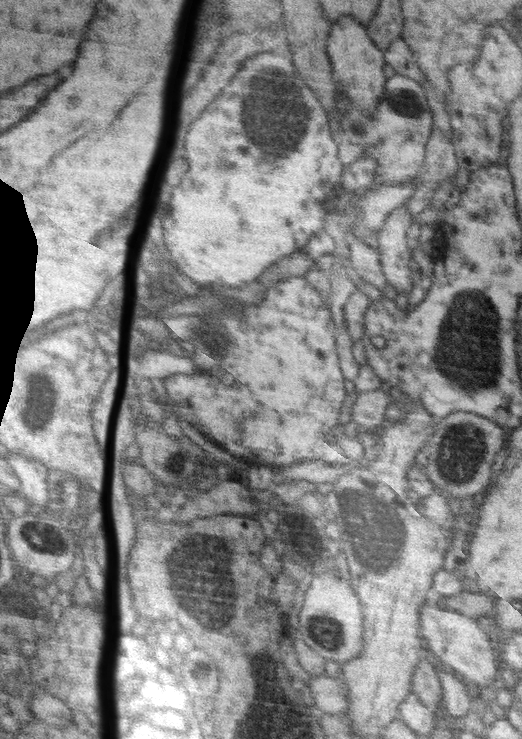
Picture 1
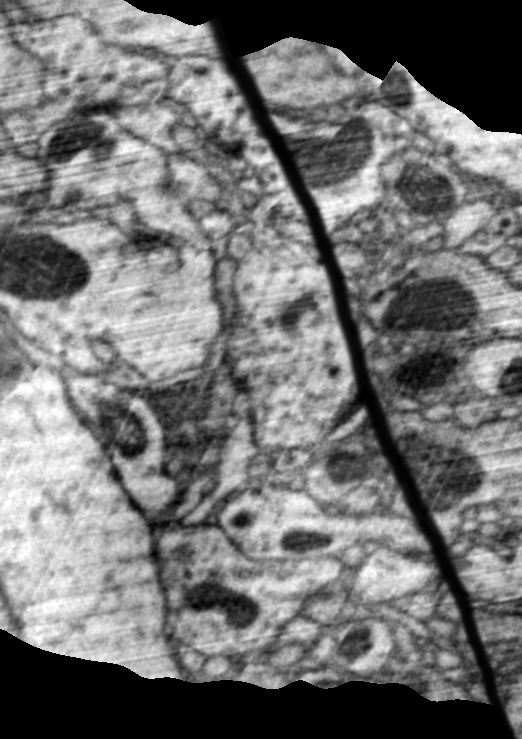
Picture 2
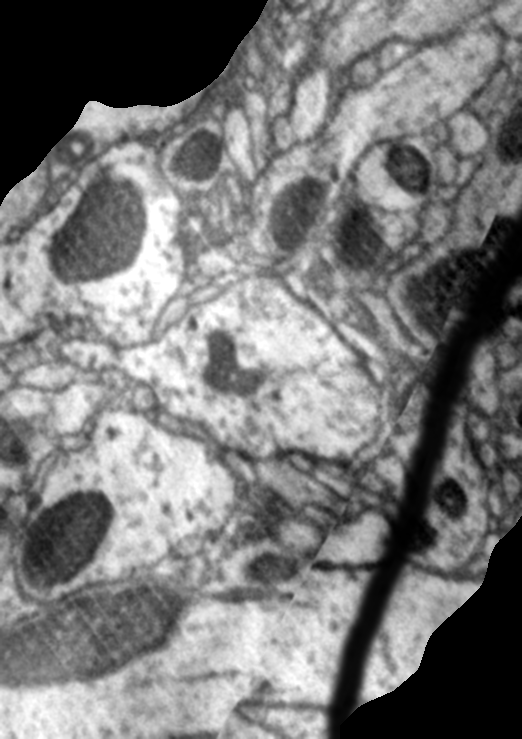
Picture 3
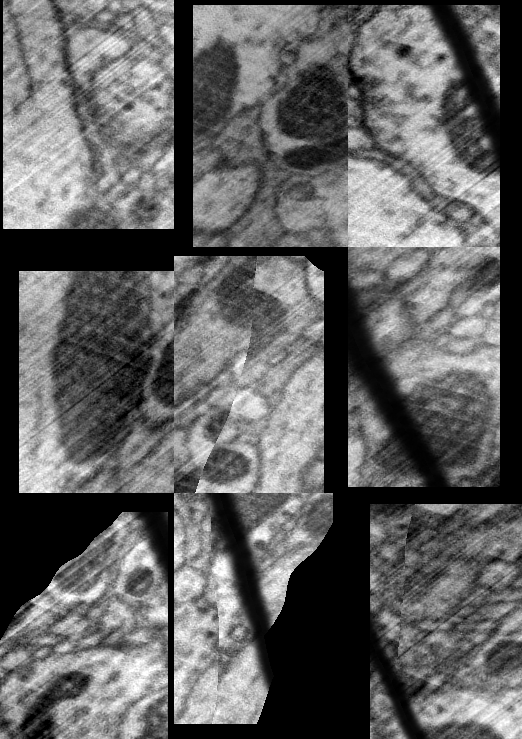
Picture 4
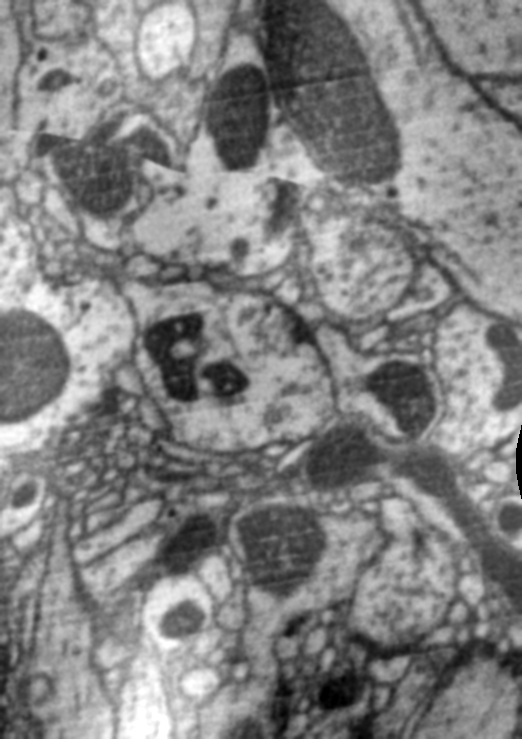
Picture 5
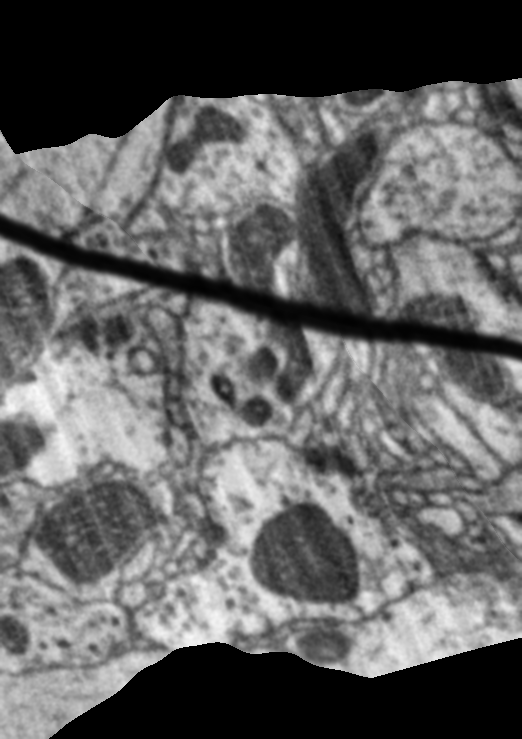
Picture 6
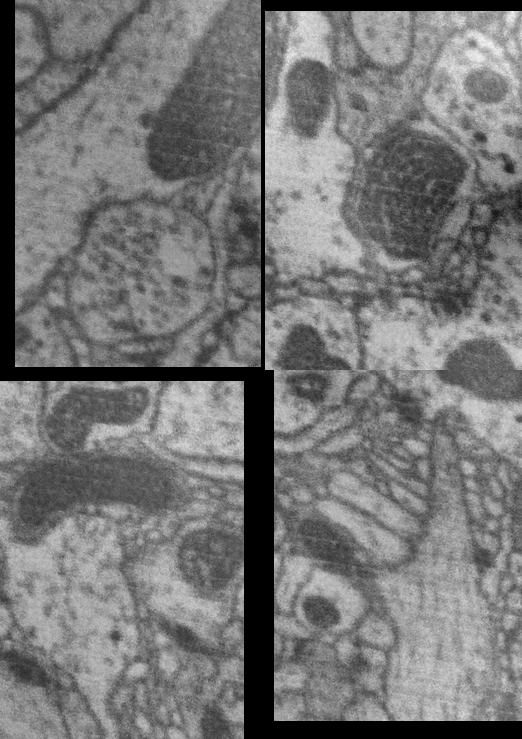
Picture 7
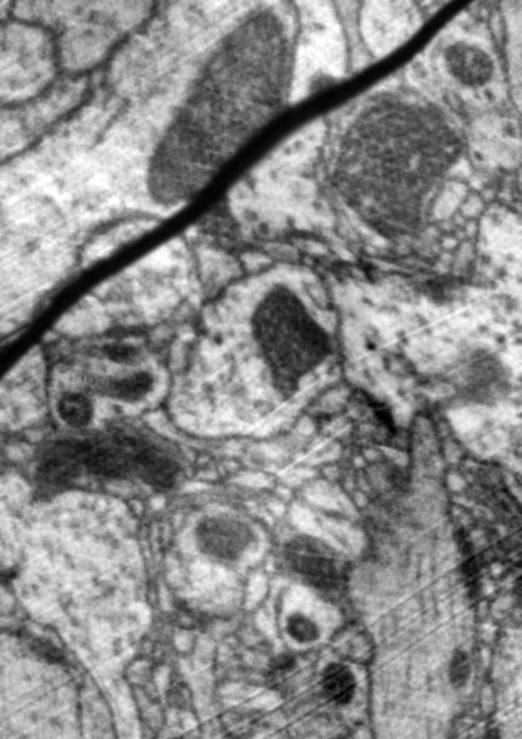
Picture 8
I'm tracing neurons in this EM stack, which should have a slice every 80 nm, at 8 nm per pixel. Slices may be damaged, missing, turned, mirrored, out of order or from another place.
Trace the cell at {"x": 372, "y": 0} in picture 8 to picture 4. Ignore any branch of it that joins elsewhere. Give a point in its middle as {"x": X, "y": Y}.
{"x": 215, "y": 204}

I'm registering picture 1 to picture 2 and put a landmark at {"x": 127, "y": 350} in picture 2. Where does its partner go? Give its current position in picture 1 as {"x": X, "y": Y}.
{"x": 178, "y": 204}

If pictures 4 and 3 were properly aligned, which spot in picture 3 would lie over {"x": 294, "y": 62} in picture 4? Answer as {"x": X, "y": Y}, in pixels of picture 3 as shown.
{"x": 69, "y": 440}

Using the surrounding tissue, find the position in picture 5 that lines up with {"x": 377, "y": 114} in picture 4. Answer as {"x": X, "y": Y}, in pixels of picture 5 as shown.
{"x": 280, "y": 323}

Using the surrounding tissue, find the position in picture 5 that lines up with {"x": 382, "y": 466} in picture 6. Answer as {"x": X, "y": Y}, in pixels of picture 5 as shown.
{"x": 89, "y": 464}

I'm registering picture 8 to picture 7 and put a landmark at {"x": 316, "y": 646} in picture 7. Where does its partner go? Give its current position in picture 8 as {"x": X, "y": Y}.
{"x": 302, "y": 663}

